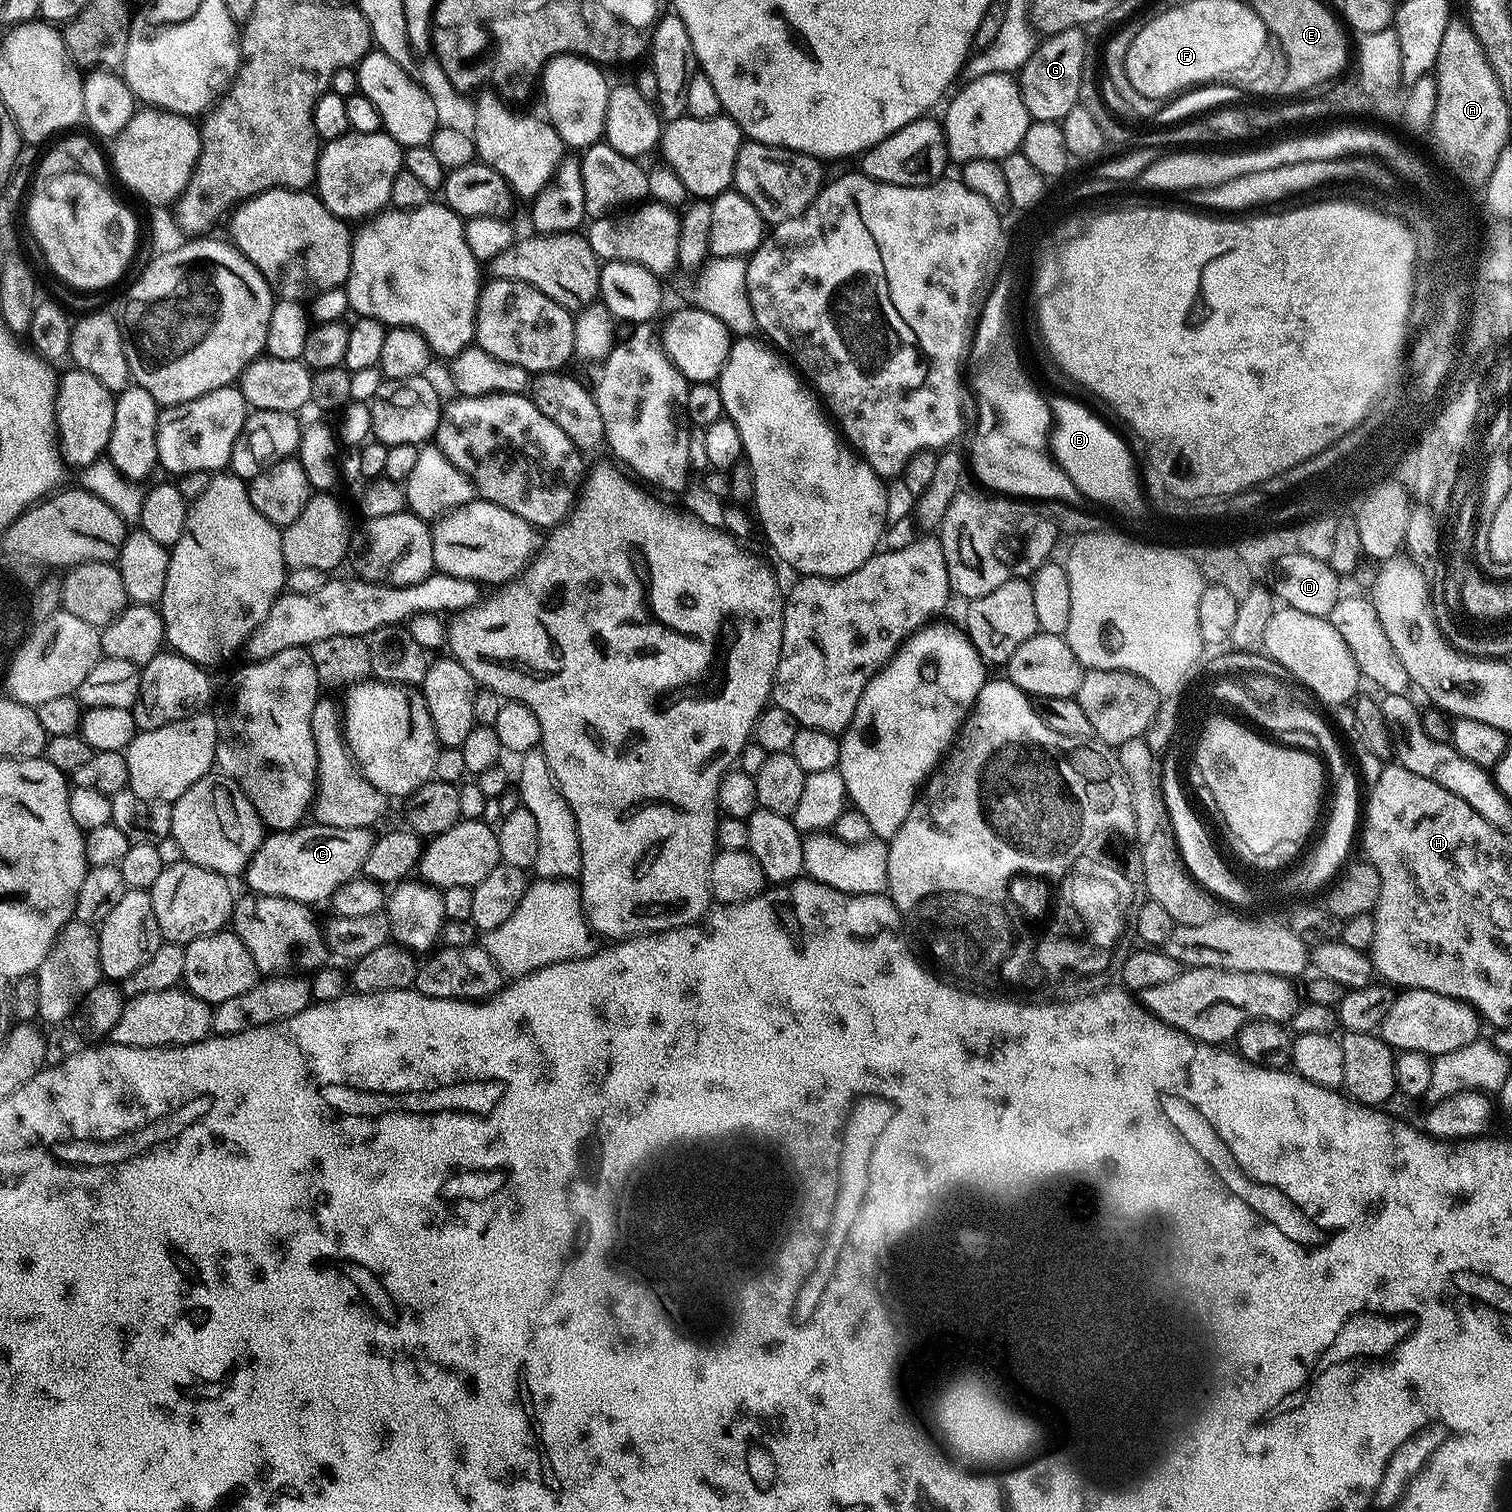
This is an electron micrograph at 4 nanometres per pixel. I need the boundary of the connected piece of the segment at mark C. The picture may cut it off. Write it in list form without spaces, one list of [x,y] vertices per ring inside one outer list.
[[[308,823],[290,828],[287,832],[273,831],[271,834],[265,835],[259,850],[252,856],[252,861],[248,863],[246,869],[248,884],[252,887],[249,889],[255,895],[281,896],[309,906],[316,906],[319,900],[327,901],[334,894],[334,890],[338,890],[338,886],[342,886],[342,882],[361,875],[364,863],[370,858],[370,852],[377,842],[373,829],[331,828],[325,824]]]

